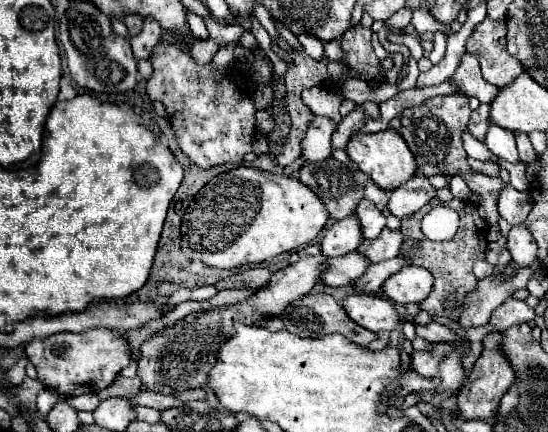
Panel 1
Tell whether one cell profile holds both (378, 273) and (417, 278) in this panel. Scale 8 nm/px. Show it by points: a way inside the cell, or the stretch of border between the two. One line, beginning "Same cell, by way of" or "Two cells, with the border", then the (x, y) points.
Two cells, with the border (380, 291), (388, 277), (398, 273), (402, 267), (407, 265)

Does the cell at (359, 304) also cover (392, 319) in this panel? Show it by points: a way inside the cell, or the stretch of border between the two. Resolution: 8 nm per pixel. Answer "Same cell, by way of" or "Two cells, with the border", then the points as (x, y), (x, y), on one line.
Same cell, by way of (392, 317)

